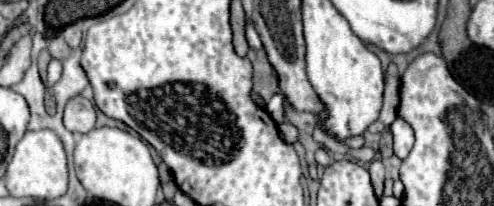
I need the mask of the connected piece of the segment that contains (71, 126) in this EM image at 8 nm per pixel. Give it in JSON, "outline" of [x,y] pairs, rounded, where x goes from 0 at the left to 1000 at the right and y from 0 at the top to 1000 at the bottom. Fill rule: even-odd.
{"outline":[[[150,471],[130,529],[130,617],[146,646],[178,646],[194,607],[194,529],[170,471]]]}

